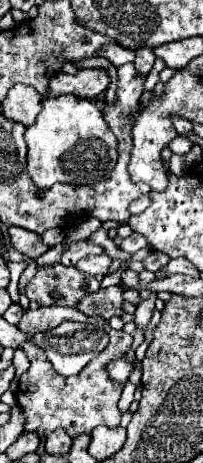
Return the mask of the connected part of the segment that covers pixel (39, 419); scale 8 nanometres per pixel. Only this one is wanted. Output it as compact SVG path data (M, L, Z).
M94 319L94 321L106 329L106 333L110 335L110 345L98 357L94 357L90 365L86 365L78 375L70 375L70 377L58 375L52 363L44 357L44 351L36 343L26 341L24 345L20 345L20 349L24 349L26 357L30 359L30 369L20 377L20 385L16 391L18 405L26 415L26 431L38 431L40 437L44 439L48 433L62 427L68 431L70 437L76 437L82 433L90 433L98 425L106 425L106 427L120 425L122 413L118 411L118 399L122 393L122 385L108 375L106 365L110 361L124 357L124 353L132 345L132 335L108 327L104 319Z

